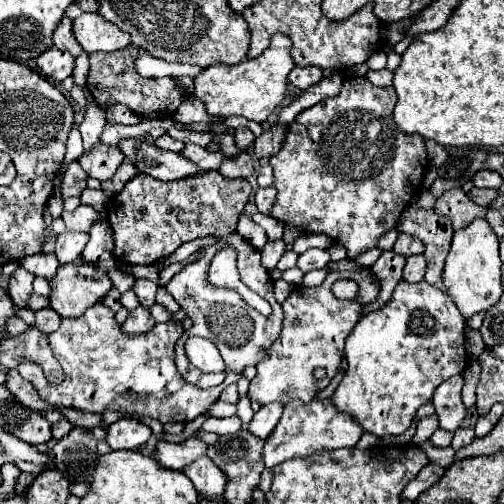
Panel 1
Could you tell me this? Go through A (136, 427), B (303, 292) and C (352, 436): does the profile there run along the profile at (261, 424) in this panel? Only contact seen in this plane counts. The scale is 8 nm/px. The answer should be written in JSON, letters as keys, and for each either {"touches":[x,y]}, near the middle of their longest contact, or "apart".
{"A":"apart","B":{"touches":[274,401]},"C":{"touches":[277,423]}}

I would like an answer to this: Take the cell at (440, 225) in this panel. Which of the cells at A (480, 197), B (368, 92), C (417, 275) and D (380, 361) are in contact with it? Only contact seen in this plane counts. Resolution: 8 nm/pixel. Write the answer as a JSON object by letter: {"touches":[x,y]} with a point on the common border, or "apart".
{"A":"apart","B":{"touches":[400,215]},"C":{"touches":[426,267]},"D":{"touches":[435,287]}}

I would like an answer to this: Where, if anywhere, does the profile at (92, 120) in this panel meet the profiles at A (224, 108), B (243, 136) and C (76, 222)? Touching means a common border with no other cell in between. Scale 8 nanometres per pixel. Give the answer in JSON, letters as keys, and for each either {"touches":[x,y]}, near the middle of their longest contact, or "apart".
{"A":"apart","B":"apart","C":"apart"}

